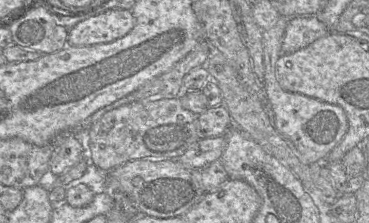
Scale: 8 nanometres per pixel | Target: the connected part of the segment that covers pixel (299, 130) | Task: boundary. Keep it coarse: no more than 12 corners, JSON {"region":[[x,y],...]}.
{"region":[[289,18],[262,31],[274,126],[312,164],[348,130],[339,105],[284,90],[276,62]]}

